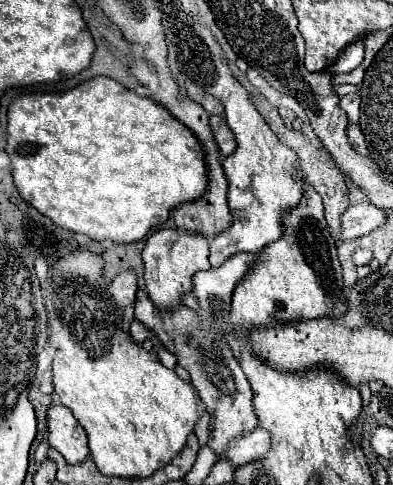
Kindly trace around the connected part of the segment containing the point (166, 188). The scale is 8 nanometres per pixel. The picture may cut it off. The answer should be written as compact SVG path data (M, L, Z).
M97 76L85 84L79 84L77 88L63 92L63 94L31 94L31 96L21 96L9 104L9 124L7 124L7 154L13 160L13 180L15 186L25 202L29 202L33 208L43 212L47 218L51 218L57 226L67 228L71 232L81 232L91 236L93 240L113 240L119 244L127 242L139 242L153 226L163 224L169 218L169 212L175 210L179 204L199 200L199 196L207 190L207 164L205 164L205 150L199 146L199 140L195 140L193 132L189 128L183 128L167 108L159 108L151 98L147 96L137 96L133 90L127 86L105 78Z

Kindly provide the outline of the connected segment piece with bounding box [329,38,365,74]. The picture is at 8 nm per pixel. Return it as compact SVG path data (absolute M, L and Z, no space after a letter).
M359 38L355 42L351 42L347 48L343 48L343 52L339 54L339 60L335 60L335 64L331 64L329 72L343 74L343 72L355 70L363 62L363 54L365 54L365 44L363 44L363 38Z

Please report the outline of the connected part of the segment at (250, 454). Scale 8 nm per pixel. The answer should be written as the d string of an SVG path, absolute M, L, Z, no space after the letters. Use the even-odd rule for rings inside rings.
M255 428L247 436L239 436L231 440L225 450L225 455L234 466L243 466L251 460L259 460L269 450L269 434L263 428Z

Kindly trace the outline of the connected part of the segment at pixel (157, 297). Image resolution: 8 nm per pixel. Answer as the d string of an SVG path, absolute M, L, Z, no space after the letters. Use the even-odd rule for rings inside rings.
M157 230L143 248L143 264L145 264L145 292L155 306L161 310L169 310L179 306L183 296L193 290L193 276L201 270L209 270L209 240L201 234L173 230Z

